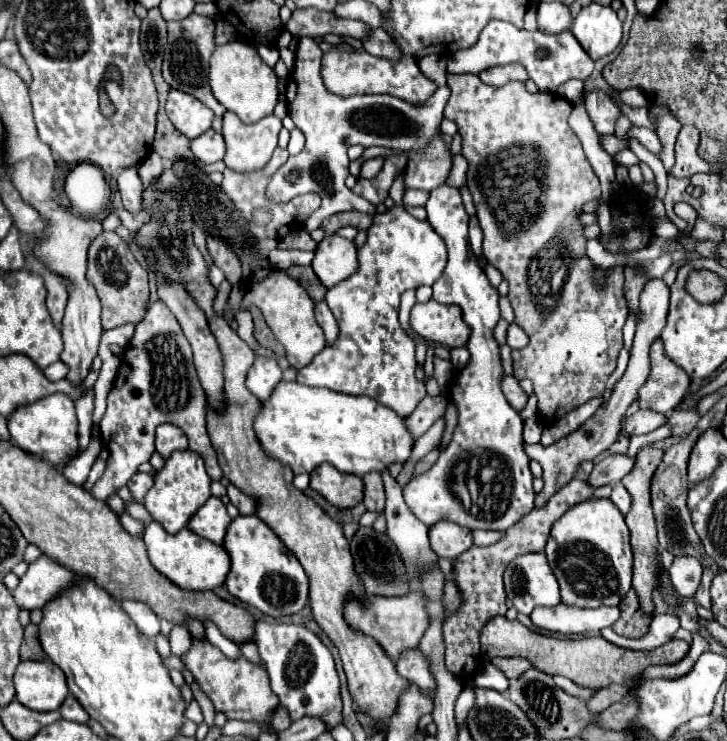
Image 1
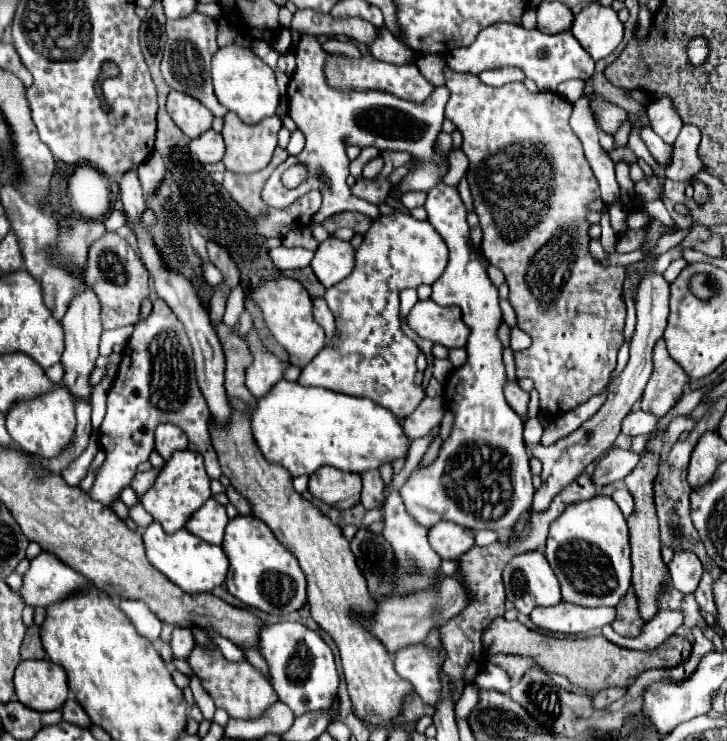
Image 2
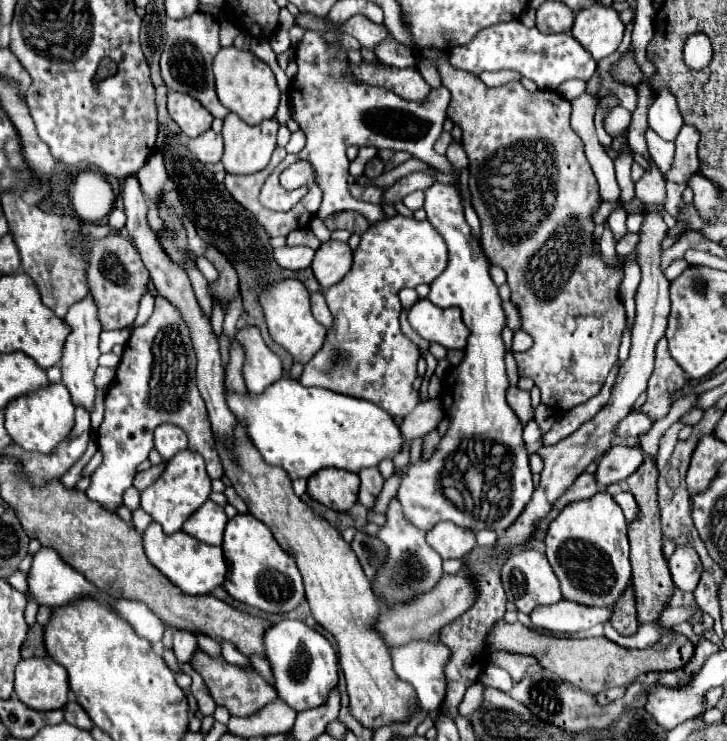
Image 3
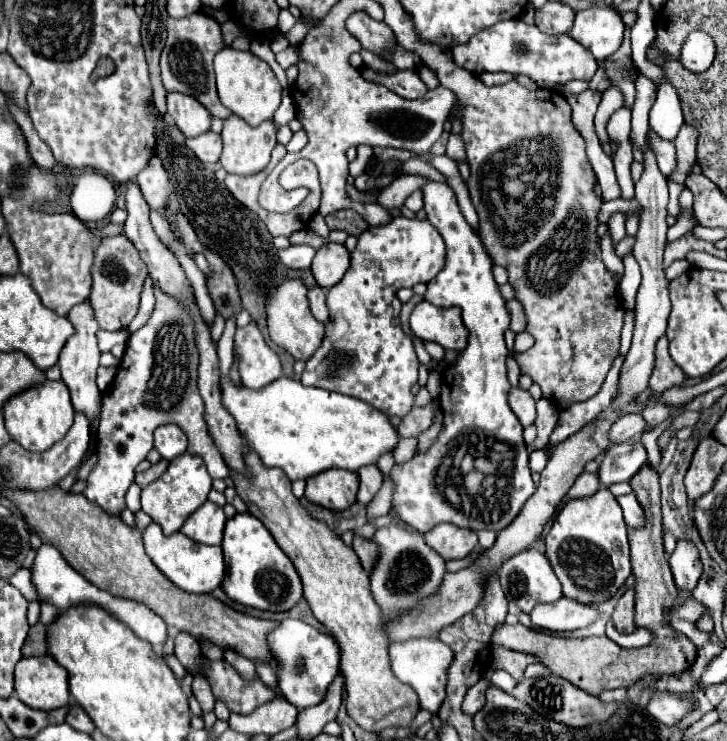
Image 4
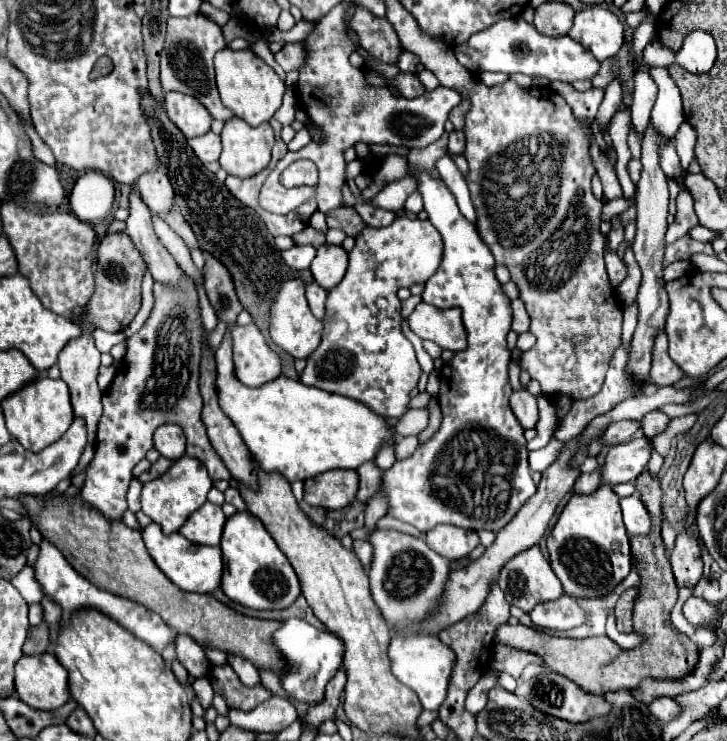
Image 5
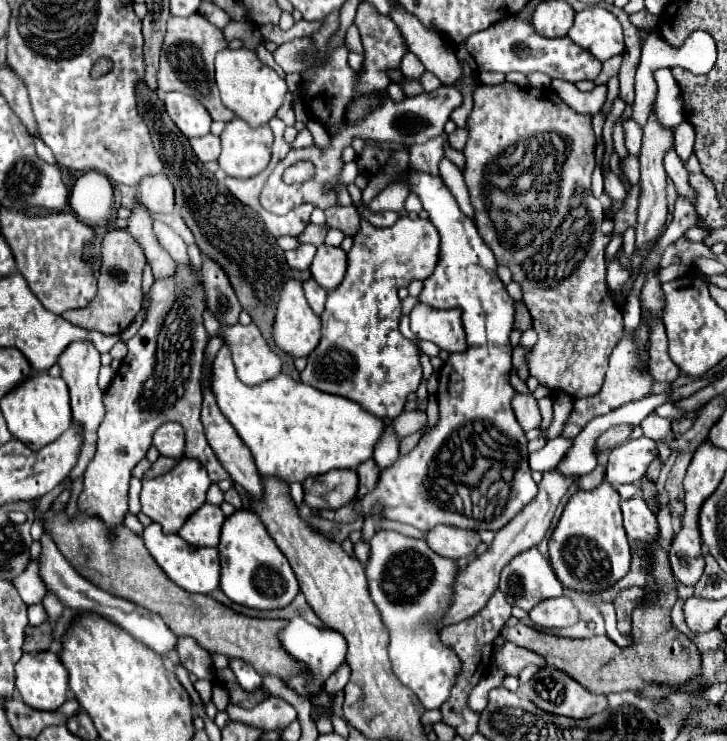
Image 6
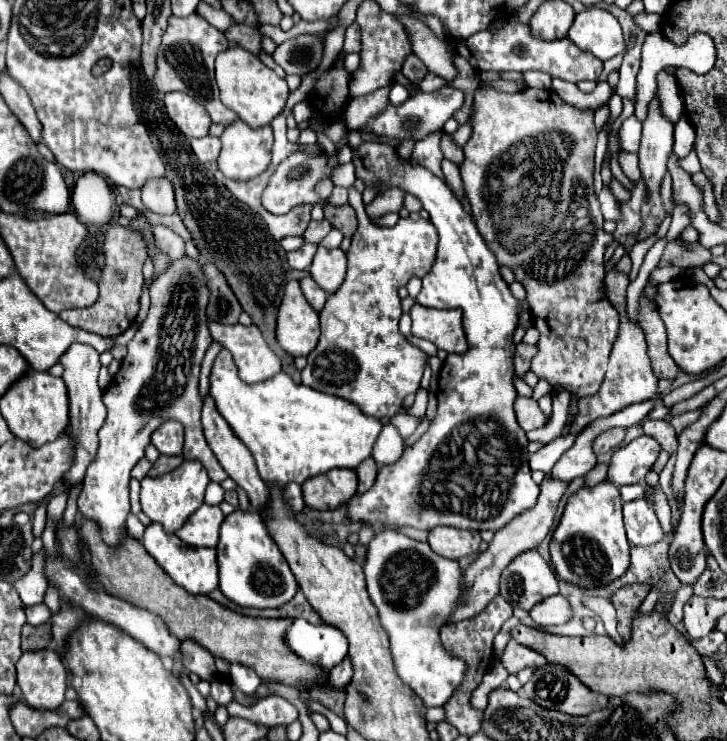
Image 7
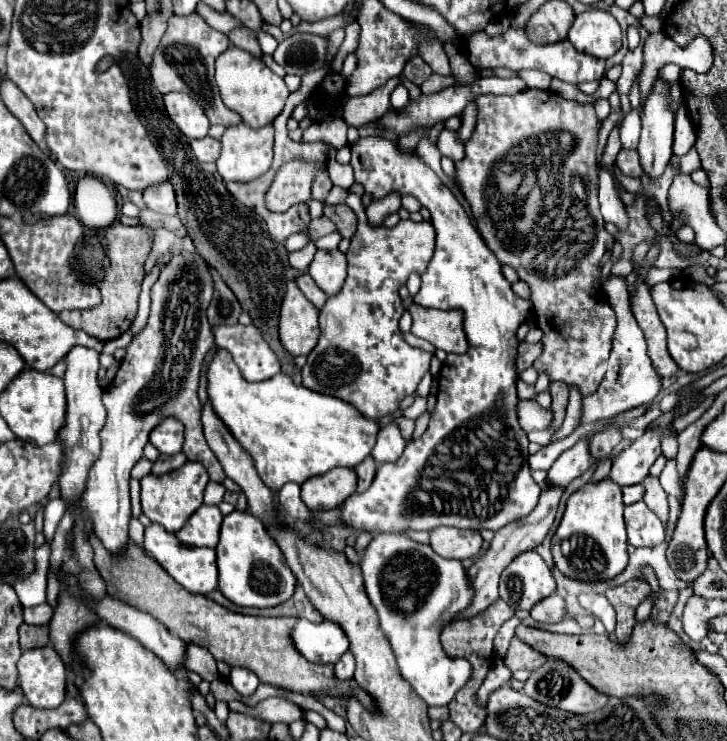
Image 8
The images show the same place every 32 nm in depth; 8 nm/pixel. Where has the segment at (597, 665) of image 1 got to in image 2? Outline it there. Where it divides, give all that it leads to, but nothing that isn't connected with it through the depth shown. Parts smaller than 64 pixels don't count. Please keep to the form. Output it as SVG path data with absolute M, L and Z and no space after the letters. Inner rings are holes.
M496 618L488 630L484 630L482 646L486 654L518 654L532 658L544 672L566 676L576 688L588 690L592 694L610 688L610 686L630 686L632 680L638 678L648 668L662 668L662 666L676 666L690 656L692 644L682 636L670 636L662 646L646 652L626 650L614 646L604 636L590 636L590 638L552 638L542 636L534 630L528 630L518 620L508 622L504 618Z

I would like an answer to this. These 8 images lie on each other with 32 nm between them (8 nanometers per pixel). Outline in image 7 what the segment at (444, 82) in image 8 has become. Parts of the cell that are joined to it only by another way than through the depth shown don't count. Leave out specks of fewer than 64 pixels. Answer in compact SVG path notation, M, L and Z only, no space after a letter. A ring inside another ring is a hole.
M428 72L428 76L424 76L424 80L420 82L420 90L422 92L434 92L436 88L442 88L442 86L446 86L446 82L444 80L440 80L436 74L432 74L432 72Z

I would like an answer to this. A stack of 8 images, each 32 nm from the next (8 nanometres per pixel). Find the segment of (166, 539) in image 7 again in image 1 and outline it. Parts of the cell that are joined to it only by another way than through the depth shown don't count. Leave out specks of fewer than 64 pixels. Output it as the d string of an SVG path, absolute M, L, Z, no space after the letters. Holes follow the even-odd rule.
M150 522L144 532L144 544L148 548L150 562L174 584L186 590L214 590L224 584L230 570L230 556L224 546L212 544L206 538L200 538L190 528L182 528L178 534L168 534L160 522Z

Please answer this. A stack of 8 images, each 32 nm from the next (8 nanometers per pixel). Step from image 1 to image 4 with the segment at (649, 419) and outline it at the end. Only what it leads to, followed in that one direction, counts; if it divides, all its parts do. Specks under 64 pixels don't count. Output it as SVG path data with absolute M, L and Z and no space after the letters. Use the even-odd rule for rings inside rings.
M628 414L612 426L612 442L626 442L646 430L648 430L648 424L642 414Z

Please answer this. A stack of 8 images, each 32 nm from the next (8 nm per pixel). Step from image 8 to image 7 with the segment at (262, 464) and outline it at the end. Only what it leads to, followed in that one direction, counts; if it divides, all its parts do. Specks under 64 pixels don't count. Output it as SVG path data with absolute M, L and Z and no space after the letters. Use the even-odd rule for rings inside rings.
M222 348L214 360L210 396L216 400L218 412L252 452L260 478L268 484L276 482L278 486L288 482L302 484L332 468L356 468L370 458L382 430L382 422L364 414L356 404L296 384L284 372L260 384L244 384L226 348Z

